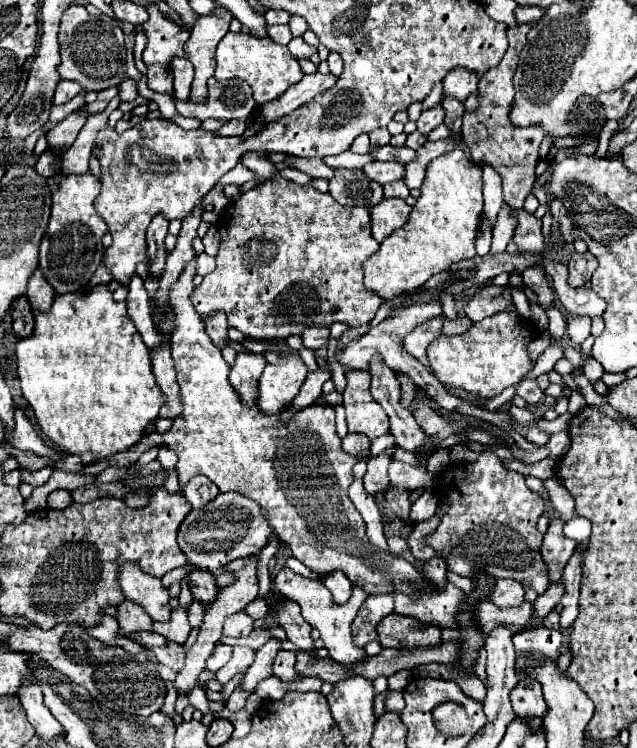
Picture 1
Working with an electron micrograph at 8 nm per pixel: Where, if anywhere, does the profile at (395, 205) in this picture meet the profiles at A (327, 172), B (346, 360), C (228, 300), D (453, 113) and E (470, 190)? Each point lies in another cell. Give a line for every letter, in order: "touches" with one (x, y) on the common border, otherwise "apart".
A: apart
B: apart
C: touches (371, 228)
D: apart
E: touches (399, 228)

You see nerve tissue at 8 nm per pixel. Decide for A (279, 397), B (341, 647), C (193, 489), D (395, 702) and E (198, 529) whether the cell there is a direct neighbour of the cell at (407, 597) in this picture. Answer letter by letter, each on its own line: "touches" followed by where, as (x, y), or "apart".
A: touches (263, 412)
B: touches (361, 588)
C: touches (212, 482)
D: apart
E: touches (254, 502)

